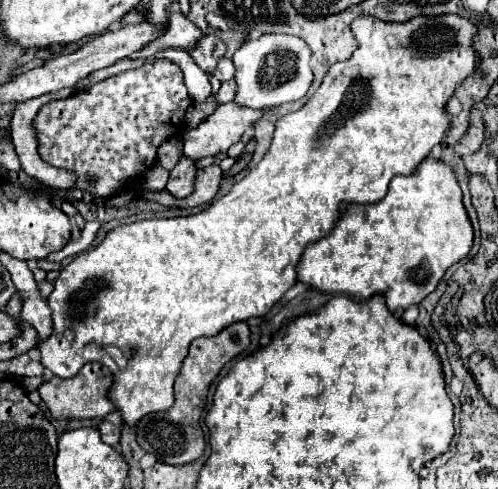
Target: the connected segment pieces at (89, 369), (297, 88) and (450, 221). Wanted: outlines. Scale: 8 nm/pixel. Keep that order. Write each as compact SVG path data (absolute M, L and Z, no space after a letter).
M90 362L80 368L80 372L74 378L58 378L52 376L46 382L40 384L38 392L46 408L50 410L52 418L56 420L72 420L72 418L106 418L112 410L114 404L108 400L108 388L112 384L112 372L104 368L100 362Z
M262 34L256 40L244 42L232 56L236 66L236 104L244 104L246 108L266 110L280 106L284 102L300 100L310 84L312 72L308 70L308 44L298 40L296 36L286 34Z
M426 158L412 174L394 176L388 194L380 202L368 206L348 206L336 228L326 238L304 248L296 280L322 294L342 292L360 300L370 300L376 294L384 294L386 306L392 312L400 312L412 304L420 304L438 286L446 268L470 252L472 238L472 224L462 204L462 190L452 168L440 160Z

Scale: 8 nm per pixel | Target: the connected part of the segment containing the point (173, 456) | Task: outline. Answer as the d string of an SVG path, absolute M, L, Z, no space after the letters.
M236 322L224 328L212 338L196 338L190 344L188 356L182 362L182 368L174 380L174 406L164 412L154 412L144 416L136 426L138 444L164 464L188 464L202 456L204 452L204 434L200 428L200 414L206 404L206 394L212 380L220 374L226 362L236 358L250 346L250 328L246 322Z

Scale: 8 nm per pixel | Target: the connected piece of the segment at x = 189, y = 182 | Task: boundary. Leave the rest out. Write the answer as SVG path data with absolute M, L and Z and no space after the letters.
M182 156L180 162L170 170L166 190L176 198L184 198L194 190L194 178L196 178L194 160L188 160Z

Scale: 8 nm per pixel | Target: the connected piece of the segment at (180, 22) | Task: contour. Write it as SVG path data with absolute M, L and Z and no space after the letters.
M172 12L170 16L170 24L172 28L168 28L166 33L142 50L130 55L130 59L143 59L146 61L155 59L156 52L172 48L172 46L180 46L184 50L190 50L198 44L200 36L204 36L182 12Z

